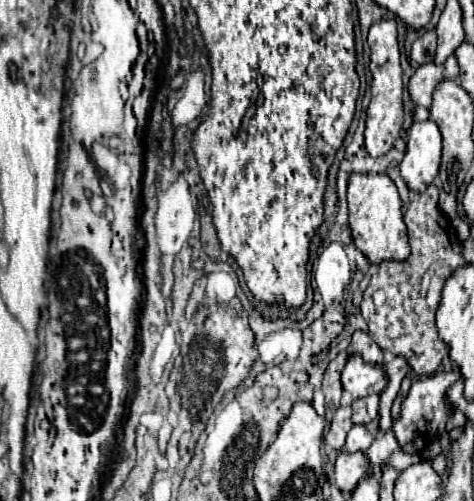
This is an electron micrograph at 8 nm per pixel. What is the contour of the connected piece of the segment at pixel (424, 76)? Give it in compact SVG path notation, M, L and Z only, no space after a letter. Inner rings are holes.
M450 55L442 65L436 65L436 63L420 65L408 81L408 93L416 105L430 107L436 85L444 79L456 79L456 77L458 77L458 63L456 63L456 57Z

